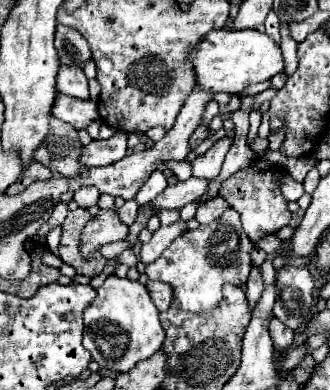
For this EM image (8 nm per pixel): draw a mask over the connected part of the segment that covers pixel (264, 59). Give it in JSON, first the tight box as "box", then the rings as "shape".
{"box":[190,28,284,94],"shape":[[[248,28],[248,30],[212,30],[200,42],[198,50],[190,56],[196,82],[208,92],[228,92],[240,94],[246,86],[266,82],[272,76],[284,70],[284,54],[282,48],[262,30],[262,28]]]}

